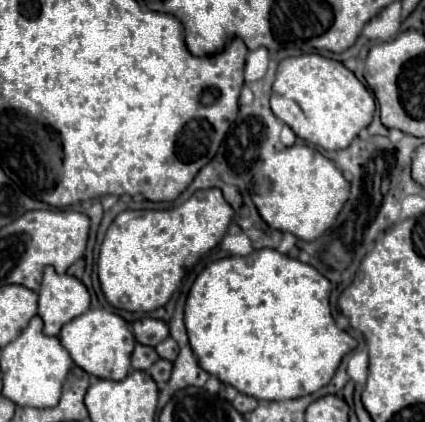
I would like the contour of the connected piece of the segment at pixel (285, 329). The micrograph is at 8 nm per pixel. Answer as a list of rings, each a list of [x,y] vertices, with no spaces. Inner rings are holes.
[[[258,249],[248,257],[214,261],[196,277],[184,311],[190,347],[200,367],[222,383],[260,401],[296,399],[328,385],[342,357],[358,345],[356,339],[336,327],[330,315],[330,287],[330,281],[312,265],[290,259],[276,249]]]

